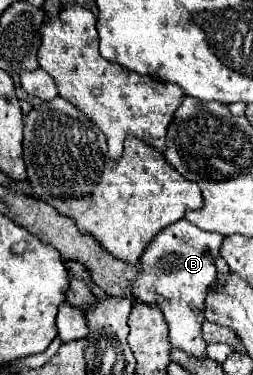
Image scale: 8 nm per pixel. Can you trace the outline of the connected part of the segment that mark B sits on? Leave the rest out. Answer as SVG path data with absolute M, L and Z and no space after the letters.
M178 220L172 226L164 228L152 242L146 252L140 256L140 272L132 282L132 294L136 300L146 304L160 304L164 318L170 326L170 342L176 350L192 354L194 358L206 358L206 342L202 338L204 322L204 298L206 290L216 280L214 258L220 252L224 236L216 232L200 230L188 220Z

